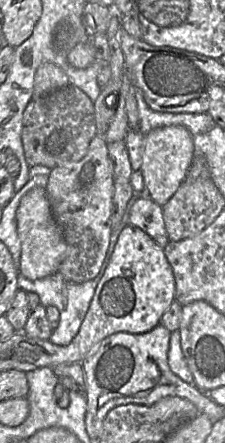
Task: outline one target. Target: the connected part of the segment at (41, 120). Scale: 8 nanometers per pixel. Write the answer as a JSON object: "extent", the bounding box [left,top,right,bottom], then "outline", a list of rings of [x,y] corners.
{"extent":[21,84,96,169],"outline":[[[72,84],[42,97],[33,96],[23,113],[21,138],[30,167],[40,165],[52,169],[78,162],[86,155],[96,135],[93,102]]]}

